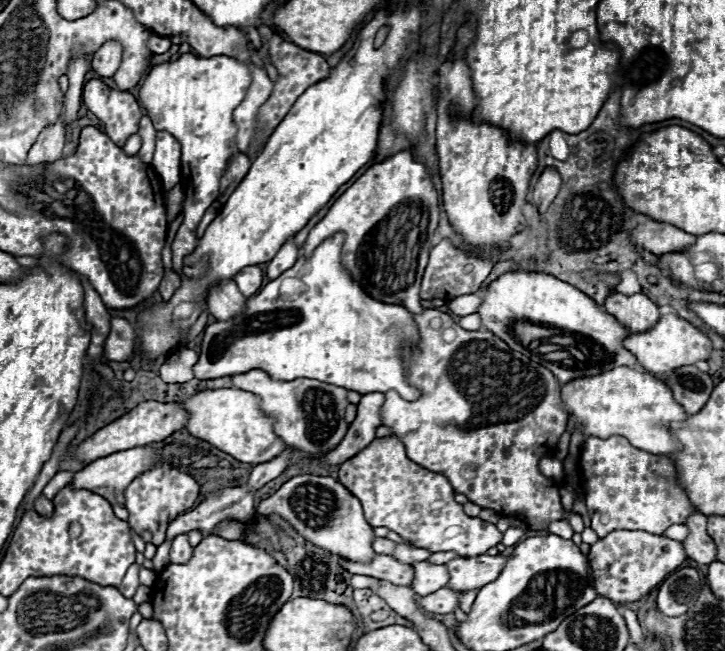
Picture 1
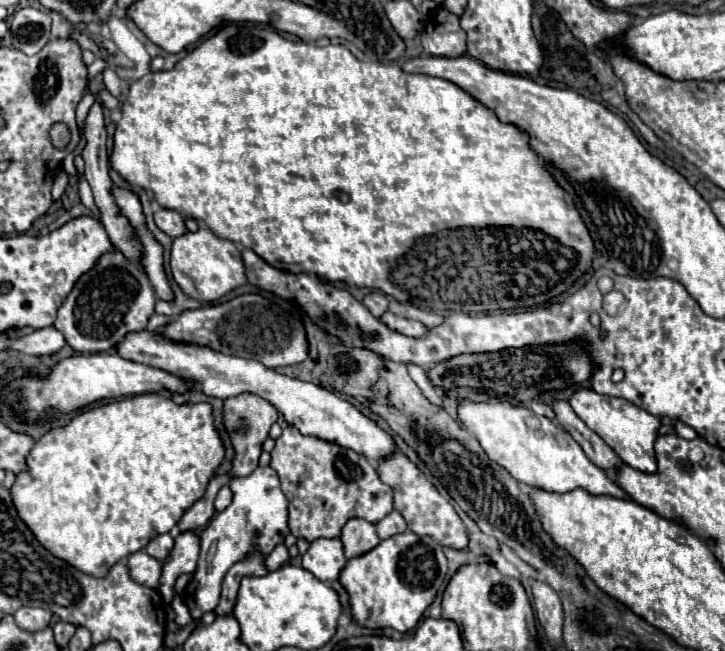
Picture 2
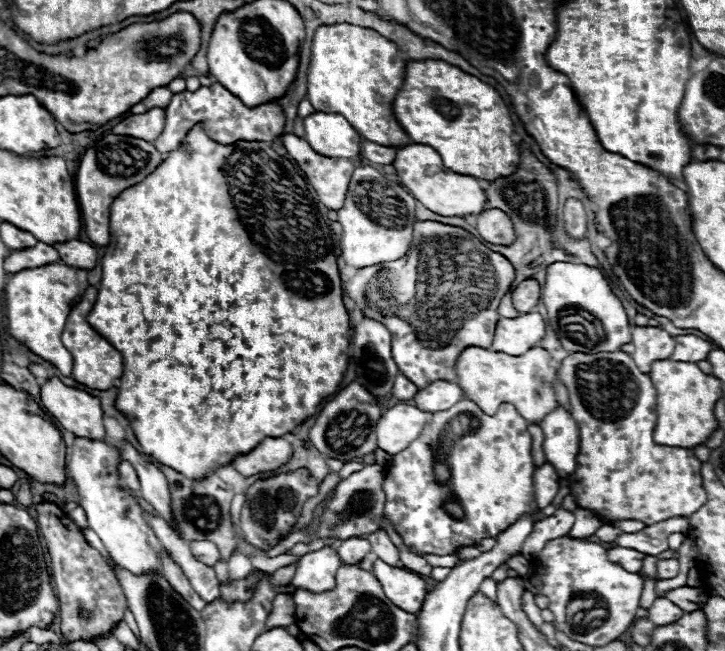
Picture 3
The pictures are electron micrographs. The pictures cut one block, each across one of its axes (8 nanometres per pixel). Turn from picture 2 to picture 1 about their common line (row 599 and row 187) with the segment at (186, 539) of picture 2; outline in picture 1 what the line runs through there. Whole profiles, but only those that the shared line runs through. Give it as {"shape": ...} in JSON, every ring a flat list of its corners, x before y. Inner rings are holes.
{"shape":[[168,132,156,134,156,172,170,190,180,182,180,144]]}

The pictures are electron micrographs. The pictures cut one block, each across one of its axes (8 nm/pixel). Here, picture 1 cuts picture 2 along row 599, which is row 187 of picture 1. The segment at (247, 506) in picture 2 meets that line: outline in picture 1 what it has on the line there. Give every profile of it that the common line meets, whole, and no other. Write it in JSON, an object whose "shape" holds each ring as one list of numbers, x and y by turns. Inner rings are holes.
{"shape":[[182,54,174,62,152,66,138,92,138,102,146,110,146,116,154,122,156,130,170,132,182,144,182,190,184,190,184,220,172,242,174,270,186,278,200,278,208,266,204,256,196,266,184,266,184,258,198,246,198,224,206,208,216,202,220,178,228,162,238,154,234,122,234,108,244,100,252,84,250,68,232,56,200,58,196,54]]}

